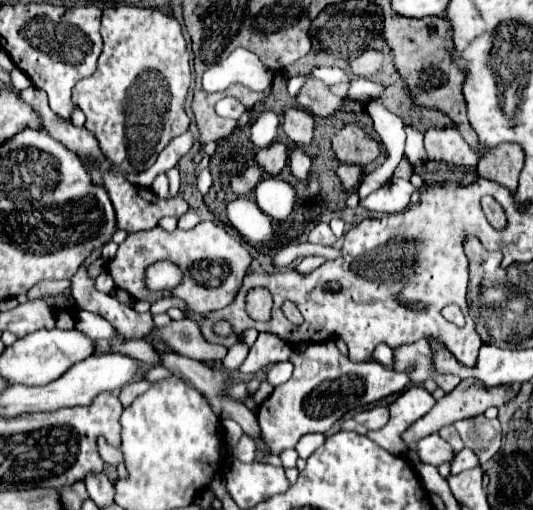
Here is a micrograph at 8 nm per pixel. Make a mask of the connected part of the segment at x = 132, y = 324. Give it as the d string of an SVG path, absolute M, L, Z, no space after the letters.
M96 247L90 253L90 257L82 263L82 267L72 277L72 295L78 301L80 309L102 315L112 325L116 325L122 333L126 333L130 339L138 335L146 335L150 329L154 329L150 313L136 313L130 305L120 303L118 299L94 287L94 277L88 273L88 265L94 263L98 257L100 257L100 247Z

